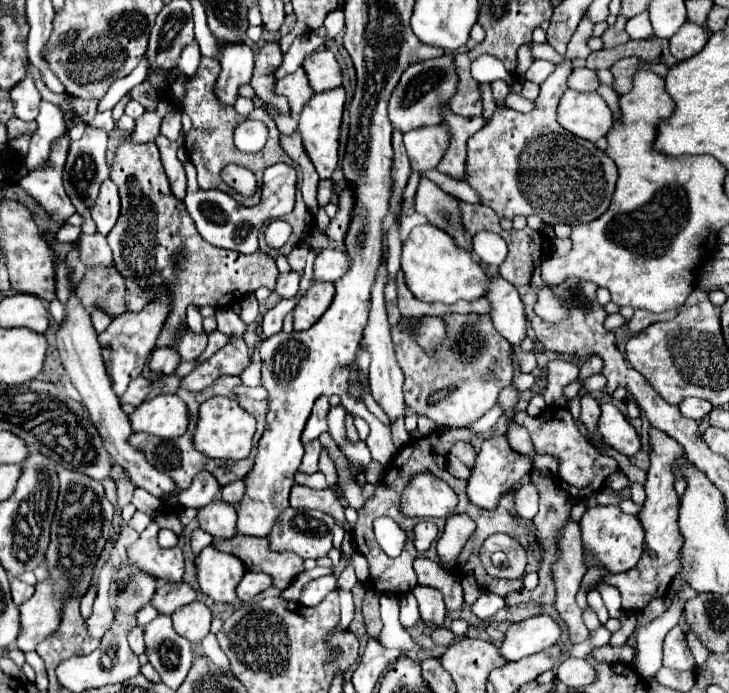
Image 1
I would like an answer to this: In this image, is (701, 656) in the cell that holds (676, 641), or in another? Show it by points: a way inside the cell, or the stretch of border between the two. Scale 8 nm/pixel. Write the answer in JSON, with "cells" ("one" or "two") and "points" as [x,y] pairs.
{"cells":"two","points":[[687,633],[687,640],[692,655],[695,659],[696,670]]}

